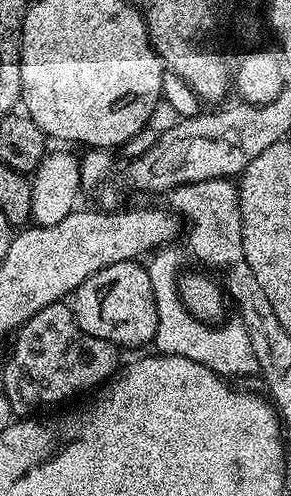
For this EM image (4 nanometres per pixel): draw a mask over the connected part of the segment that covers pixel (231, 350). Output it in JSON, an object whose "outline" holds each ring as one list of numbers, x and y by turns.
{"outline":[[159,248,149,255,146,271,152,284,152,296,156,300,156,336,152,346,159,354,184,356,184,360,196,360,212,372,227,380,246,378,259,373,256,352,252,352,252,340,248,340,246,326,241,320,223,321,221,324,201,322,182,303,178,292,182,258,174,248]]}

